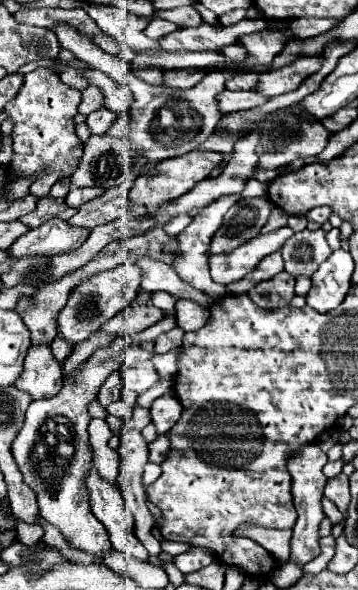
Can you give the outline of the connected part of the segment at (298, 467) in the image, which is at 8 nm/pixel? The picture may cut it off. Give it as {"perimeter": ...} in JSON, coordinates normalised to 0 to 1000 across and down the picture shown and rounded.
{"perimeter":[[[855,751],[855,758],[838,758],[827,768],[804,775],[804,802],[816,808],[816,842],[821,842],[821,859],[832,866],[832,883],[821,890],[821,907],[816,907],[816,947],[821,954],[855,958],[877,944],[894,941],[894,886],[905,880],[899,866],[899,839],[905,839],[905,822],[911,822],[911,805],[899,802],[899,792],[911,788],[916,775],[911,768],[883,754],[883,751]]]}

